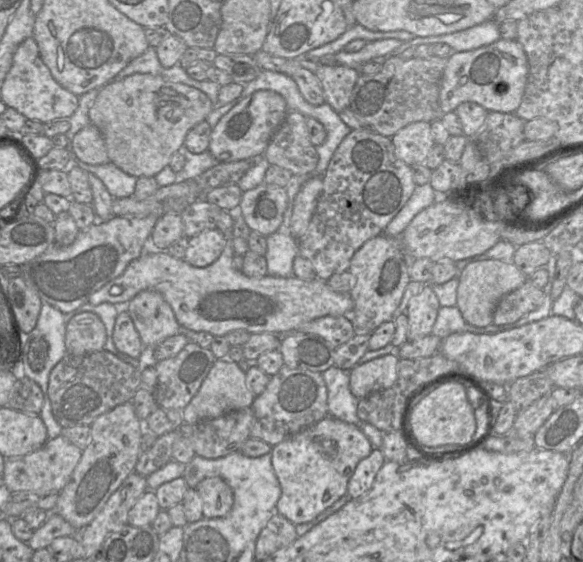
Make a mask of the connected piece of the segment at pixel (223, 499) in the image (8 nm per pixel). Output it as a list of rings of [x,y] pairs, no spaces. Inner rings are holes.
[[[208,477],[196,487],[203,501],[204,518],[221,518],[232,509],[234,494],[231,487],[220,477]]]

